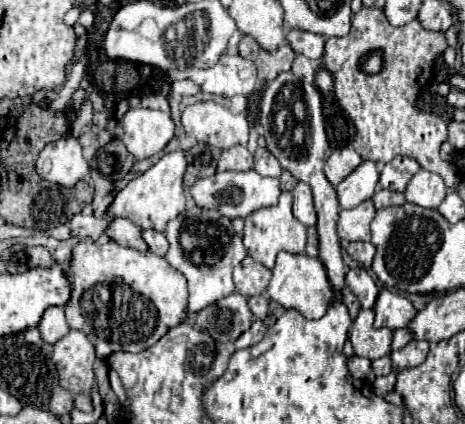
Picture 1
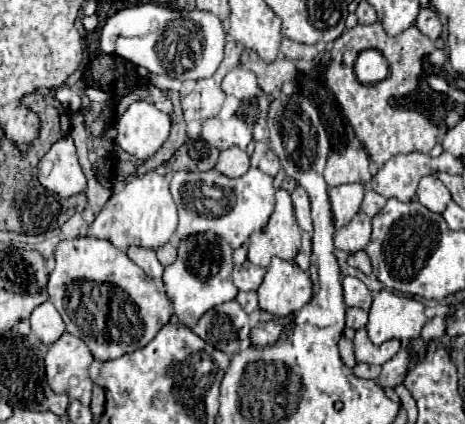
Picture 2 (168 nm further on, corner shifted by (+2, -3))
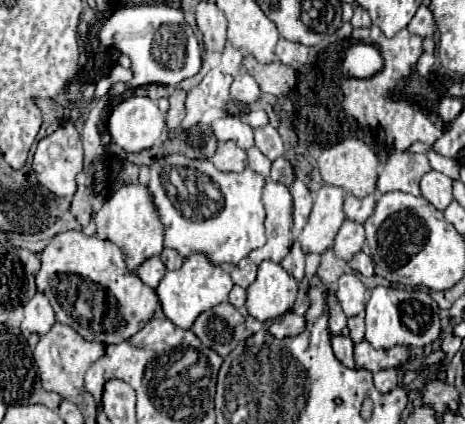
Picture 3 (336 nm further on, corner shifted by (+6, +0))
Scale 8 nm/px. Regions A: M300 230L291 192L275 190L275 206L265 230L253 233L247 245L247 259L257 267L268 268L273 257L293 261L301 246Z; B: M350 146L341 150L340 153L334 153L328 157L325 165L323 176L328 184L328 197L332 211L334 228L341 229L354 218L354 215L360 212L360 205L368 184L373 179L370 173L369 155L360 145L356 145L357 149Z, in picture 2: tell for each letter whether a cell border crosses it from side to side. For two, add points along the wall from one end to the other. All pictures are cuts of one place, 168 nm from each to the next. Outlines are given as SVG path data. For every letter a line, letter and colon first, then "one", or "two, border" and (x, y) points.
A: one
B: two, border (367, 185), (361, 182), (348, 182), (329, 188)

